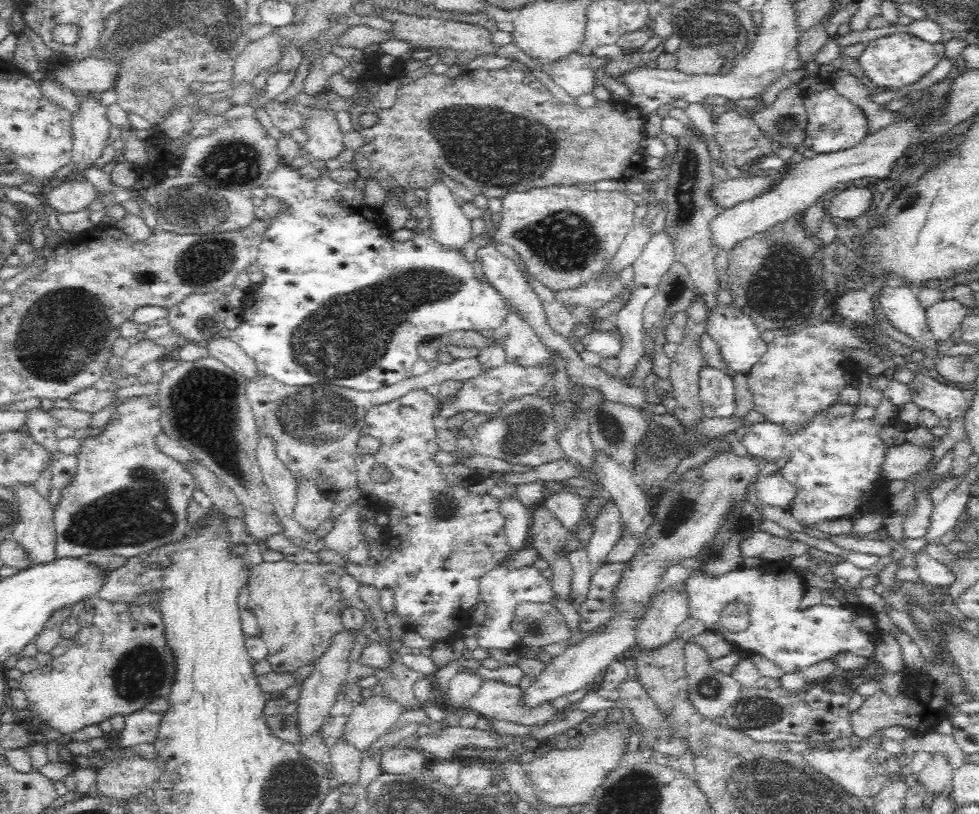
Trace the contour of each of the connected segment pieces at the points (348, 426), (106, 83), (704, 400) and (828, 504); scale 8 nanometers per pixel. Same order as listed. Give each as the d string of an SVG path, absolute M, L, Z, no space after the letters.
M478 355L474 358L454 358L452 363L440 363L432 370L405 378L402 382L382 387L374 390L374 392L358 392L338 385L324 384L286 386L269 376L261 375L254 382L247 382L245 395L251 406L258 434L273 437L278 459L283 466L286 466L294 477L298 475L306 476L315 482L317 480L316 474L322 473L328 479L328 482L337 487L338 493L339 491L358 488L355 446L365 422L365 414L369 408L386 404L414 389L425 389L430 385L439 385L446 379L458 379L464 382L483 372L484 363L478 359Z
M88 58L55 70L52 80L70 88L72 92L80 96L84 93L102 93L115 90L120 72L122 72L120 65L97 58Z
M703 367L698 386L704 416L720 419L734 414L736 404L732 383L718 368Z
M895 408L892 416L893 418L888 422L877 422L874 417L856 418L853 413L843 413L840 416L840 414L830 414L828 409L820 409L813 412L806 422L794 428L778 426L770 422L758 424L744 434L741 443L752 458L766 461L766 464L775 464L780 458L788 458L783 470L783 478L796 488L796 497L789 507L789 512L802 526L838 518L848 518L854 522L862 516L879 513L886 516L891 512L886 498L889 480L884 477L884 464L890 446L880 438L880 434L891 423L902 426L896 421Z

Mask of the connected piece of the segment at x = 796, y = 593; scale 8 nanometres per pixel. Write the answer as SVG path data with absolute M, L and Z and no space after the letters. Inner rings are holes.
M739 568L719 578L692 572L685 590L689 616L700 620L707 630L720 633L735 647L766 656L786 674L800 673L822 660L836 664L840 654L871 658L876 652L880 630L875 613L864 607L850 610L843 605L827 606L822 603L802 608L805 587L796 572L784 572L778 568L762 574L762 568ZM733 602L745 606L748 613L749 625L740 632L726 630L721 623L721 610Z

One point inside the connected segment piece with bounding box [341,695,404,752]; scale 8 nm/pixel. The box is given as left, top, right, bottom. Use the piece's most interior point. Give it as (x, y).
(374, 716)

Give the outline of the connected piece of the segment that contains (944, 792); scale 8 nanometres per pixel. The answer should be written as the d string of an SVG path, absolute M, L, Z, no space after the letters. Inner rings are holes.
M935 752L930 762L915 775L919 784L928 796L950 796L953 789L953 771L944 753Z

